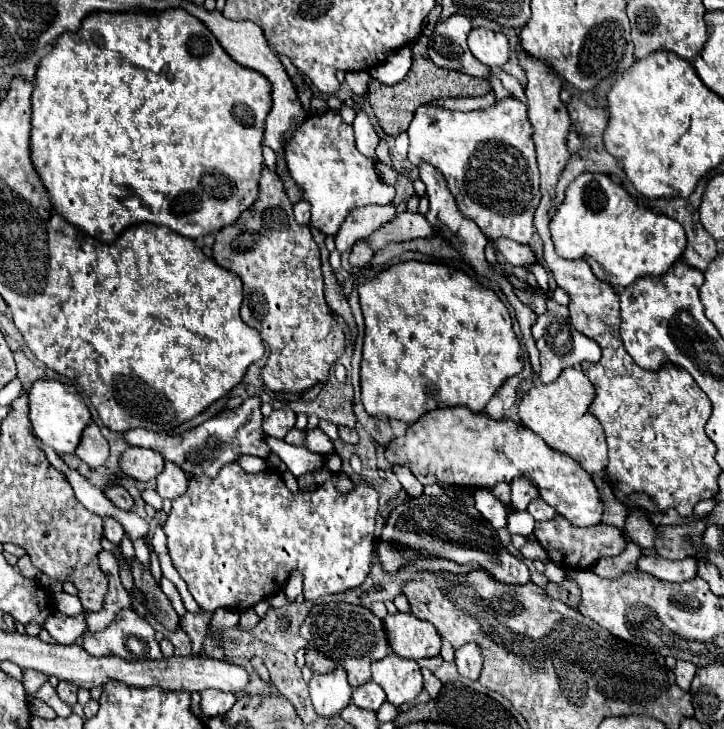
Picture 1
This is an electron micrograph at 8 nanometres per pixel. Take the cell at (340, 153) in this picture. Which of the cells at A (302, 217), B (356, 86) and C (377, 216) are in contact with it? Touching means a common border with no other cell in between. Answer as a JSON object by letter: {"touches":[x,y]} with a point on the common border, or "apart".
{"A":{"touches":[309,211]},"B":"apart","C":{"touches":[358,208]}}

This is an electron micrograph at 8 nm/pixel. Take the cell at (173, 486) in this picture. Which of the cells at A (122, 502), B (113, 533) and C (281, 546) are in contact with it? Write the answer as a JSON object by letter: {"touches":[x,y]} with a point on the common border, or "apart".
{"A":"apart","B":"apart","C":{"touches":[185,491]}}

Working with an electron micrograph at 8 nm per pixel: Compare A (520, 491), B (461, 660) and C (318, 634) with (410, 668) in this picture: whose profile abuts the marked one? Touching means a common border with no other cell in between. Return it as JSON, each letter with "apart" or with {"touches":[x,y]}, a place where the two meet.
{"A":"apart","B":"apart","C":{"touches":[376,660]}}

